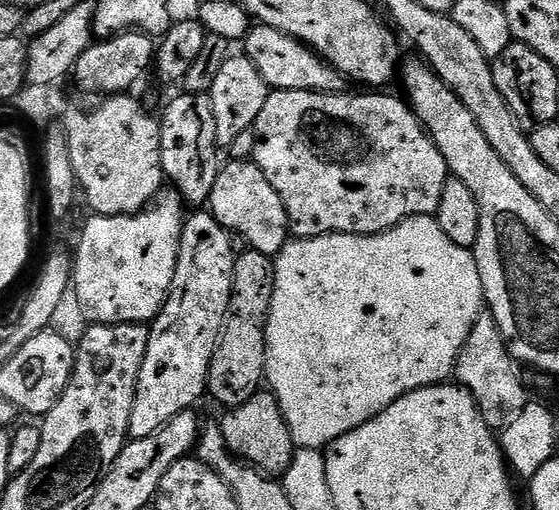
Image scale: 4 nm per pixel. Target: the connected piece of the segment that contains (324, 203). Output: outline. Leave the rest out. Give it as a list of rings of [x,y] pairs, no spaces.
[[[278,89],[270,92],[267,103],[263,103],[263,111],[259,111],[259,119],[255,126],[256,145],[251,157],[263,171],[267,183],[271,183],[271,187],[275,187],[279,199],[283,199],[283,207],[287,211],[287,219],[289,220],[289,231],[294,238],[322,237],[328,233],[358,233],[361,237],[366,237],[387,231],[409,217],[428,217],[436,214],[444,185],[451,178],[449,168],[439,147],[435,147],[435,143],[429,138],[412,109],[400,96],[398,96],[399,98],[388,97],[385,91],[365,91],[362,93],[365,93],[362,97],[345,97],[344,92],[312,93],[311,91]]]

